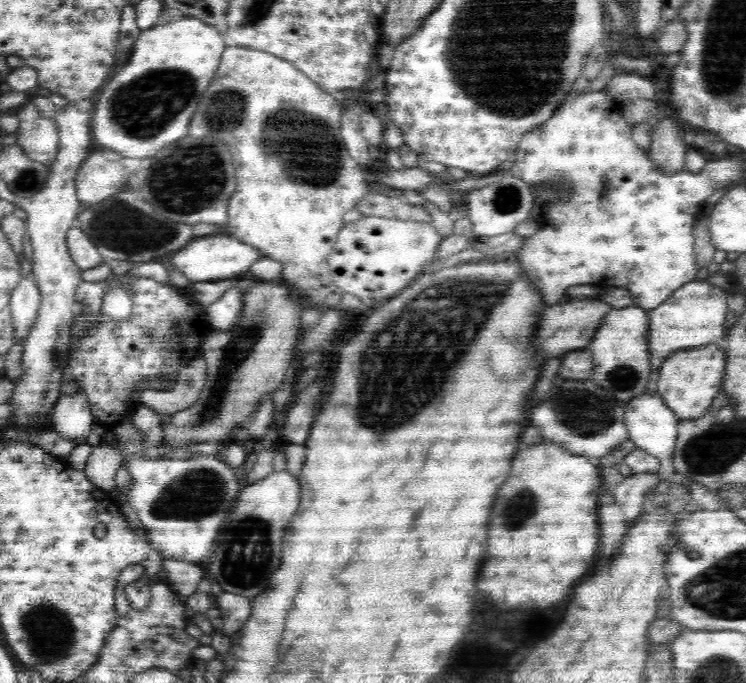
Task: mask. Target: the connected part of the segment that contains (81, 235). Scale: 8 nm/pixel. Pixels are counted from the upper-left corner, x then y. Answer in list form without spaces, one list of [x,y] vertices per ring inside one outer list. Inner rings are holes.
[[[76,225],[67,232],[67,247],[71,260],[82,270],[108,263],[91,238]]]

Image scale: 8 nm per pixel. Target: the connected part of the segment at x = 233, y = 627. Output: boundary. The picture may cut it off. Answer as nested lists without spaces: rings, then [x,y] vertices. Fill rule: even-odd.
[[[224,592],[216,598],[216,604],[222,615],[223,635],[232,636],[237,630],[242,630],[251,614],[251,599]]]

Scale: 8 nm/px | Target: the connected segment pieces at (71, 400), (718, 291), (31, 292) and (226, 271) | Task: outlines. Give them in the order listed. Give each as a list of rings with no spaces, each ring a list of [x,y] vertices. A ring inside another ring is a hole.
[[[78,389],[75,394],[64,395],[53,408],[49,428],[69,438],[69,441],[86,442],[92,430],[94,417],[90,411],[88,397]]]
[[[694,278],[672,292],[662,304],[650,310],[648,314],[648,352],[650,353],[651,370],[660,370],[663,362],[672,353],[680,349],[706,346],[714,343],[716,338],[722,337],[724,334],[724,324],[726,324],[726,314],[729,311],[726,300],[728,300],[728,294],[722,288],[708,283],[706,279],[697,280]]]
[[[32,272],[25,278],[22,277],[11,292],[9,305],[16,342],[24,342],[30,328],[36,322],[42,299],[36,282],[35,274]]]
[[[206,236],[190,242],[186,248],[176,252],[170,260],[172,268],[186,274],[192,282],[202,282],[208,280],[218,280],[218,278],[230,278],[240,272],[246,272],[260,257],[266,257],[260,251],[252,248],[250,244],[240,242],[238,238],[232,236]]]

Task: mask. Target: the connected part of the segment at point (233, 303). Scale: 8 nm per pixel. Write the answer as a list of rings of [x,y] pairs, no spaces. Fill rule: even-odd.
[[[228,288],[216,302],[204,309],[207,323],[219,332],[227,332],[238,322],[242,312],[243,294],[239,288]]]

